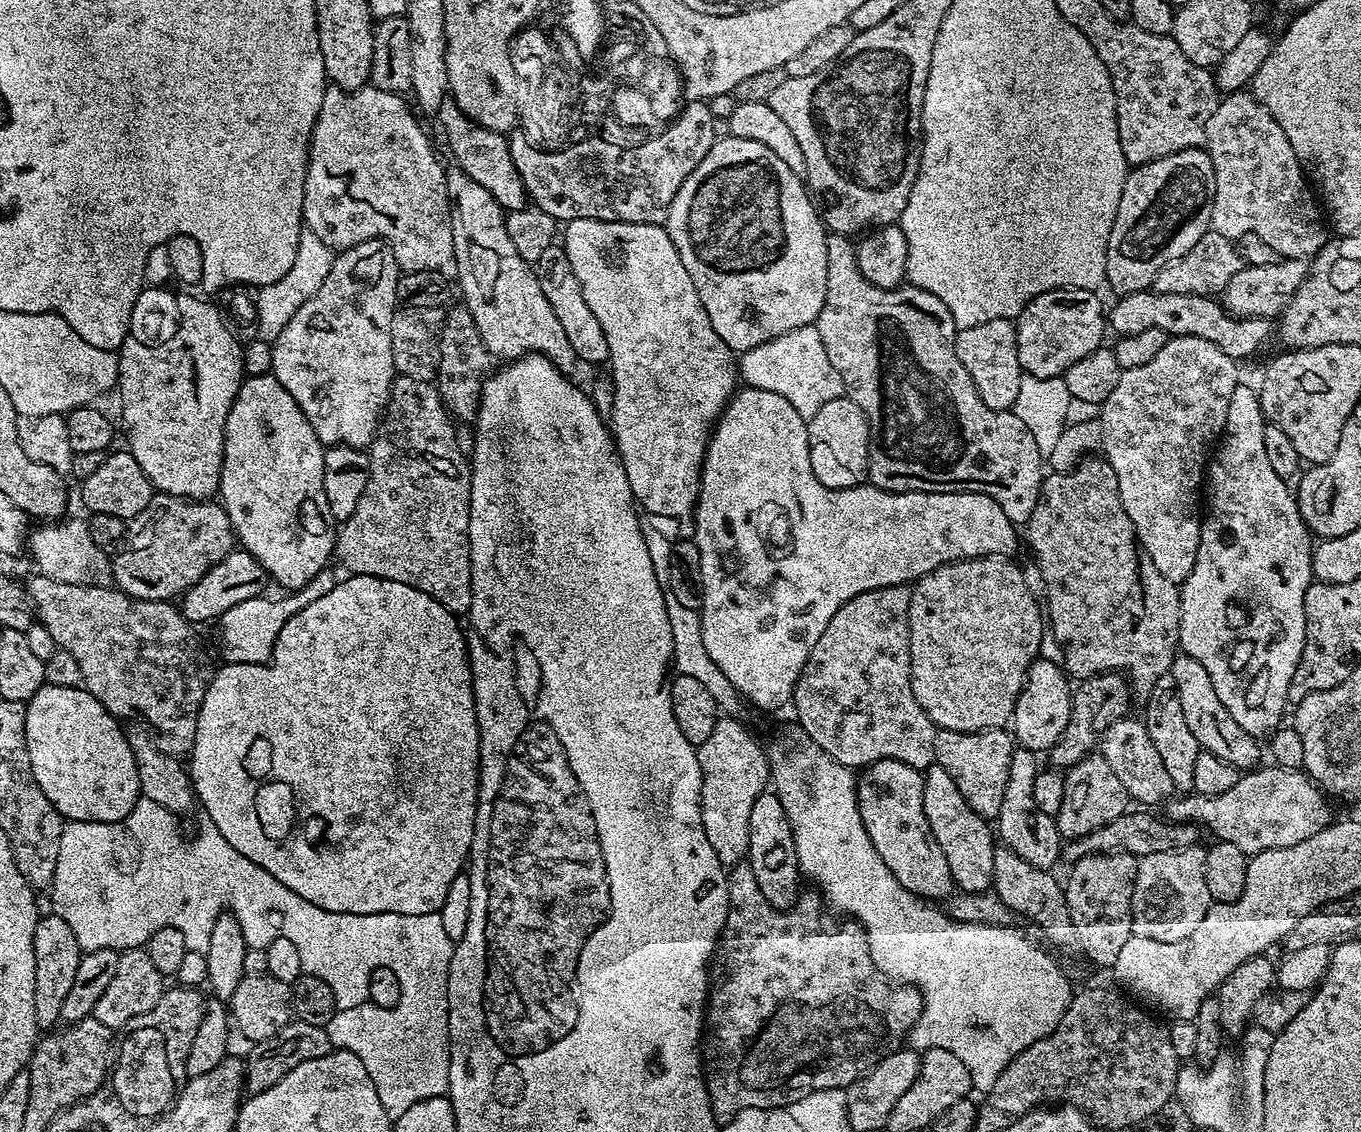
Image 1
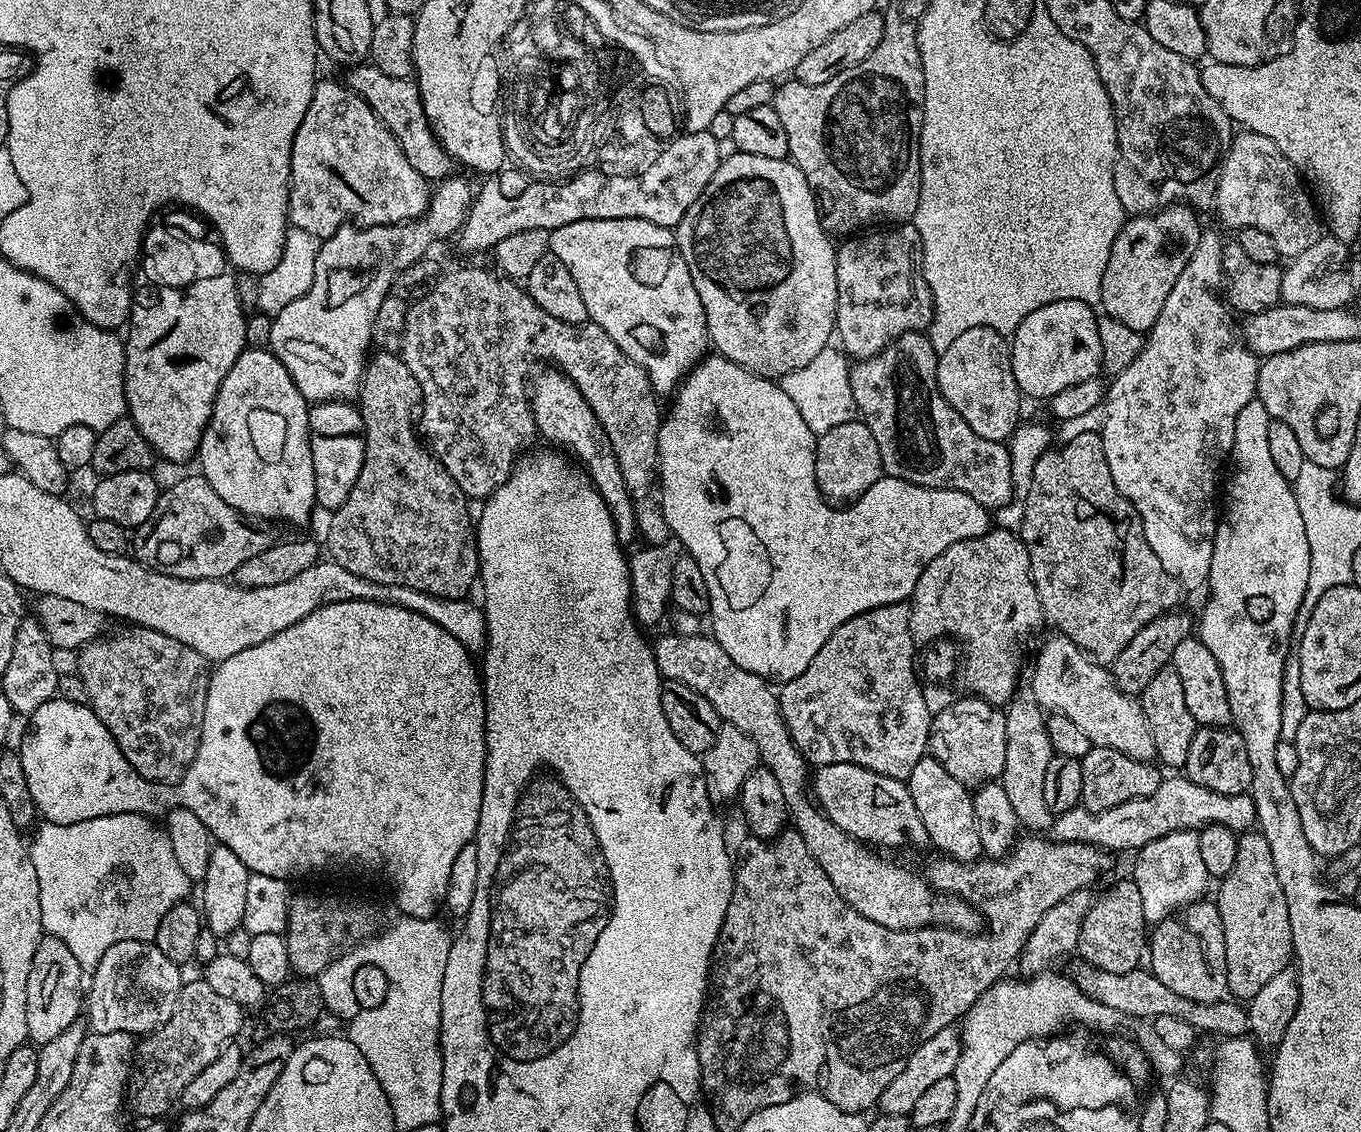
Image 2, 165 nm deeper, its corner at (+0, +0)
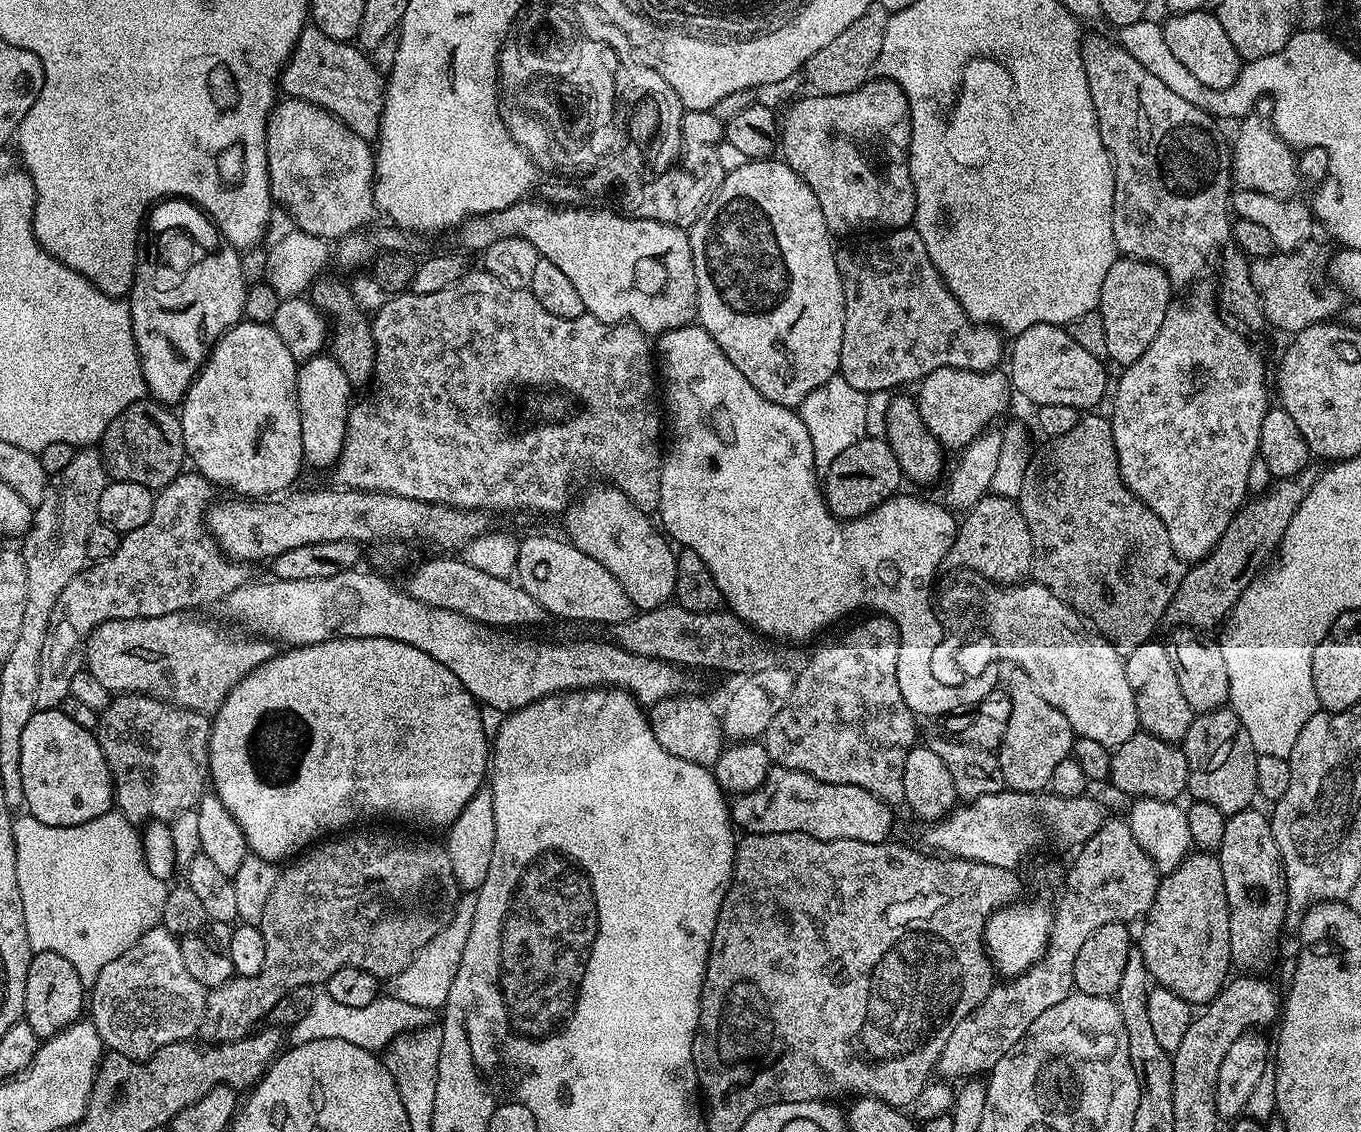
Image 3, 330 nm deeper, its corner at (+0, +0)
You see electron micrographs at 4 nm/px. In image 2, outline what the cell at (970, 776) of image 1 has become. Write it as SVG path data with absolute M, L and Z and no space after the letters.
M964 694L961 700L952 700L945 708L936 708L932 725L928 731L928 752L953 778L966 786L979 786L999 781L1006 766L1006 718L997 705L980 699L979 696Z

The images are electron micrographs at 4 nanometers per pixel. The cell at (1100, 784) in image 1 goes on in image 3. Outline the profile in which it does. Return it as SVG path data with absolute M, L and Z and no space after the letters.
M1137 730L1133 736L1126 738L1126 742L1122 742L1112 752L1108 780L1118 791L1125 792L1128 798L1149 796L1155 800L1171 800L1176 802L1181 799L1180 795L1185 795L1188 792L1188 763L1186 762L1186 754L1179 743L1163 740L1149 732Z

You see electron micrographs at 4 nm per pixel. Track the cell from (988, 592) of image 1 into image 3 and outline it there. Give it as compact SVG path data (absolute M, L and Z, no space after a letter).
M989 494L967 509L964 521L959 521L948 551L947 567L979 574L993 584L1009 585L1023 581L1032 570L1030 526L1022 518L1022 510L1015 499Z

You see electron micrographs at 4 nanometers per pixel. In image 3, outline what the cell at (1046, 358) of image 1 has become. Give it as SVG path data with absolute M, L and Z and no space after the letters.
M1039 324L1022 330L1010 344L1012 372L1010 384L1032 403L1032 406L1074 406L1081 410L1097 407L1103 392L1110 388L1110 380L1104 373L1101 361L1094 354L1082 350L1068 333L1067 327L1059 324Z

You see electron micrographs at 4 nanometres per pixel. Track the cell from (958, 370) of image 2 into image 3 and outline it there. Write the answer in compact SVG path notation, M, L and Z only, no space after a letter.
M943 368L934 370L923 380L919 381L920 396L918 395L918 407L922 422L934 434L941 448L945 450L962 450L970 442L978 439L989 427L991 420L996 420L1008 408L1008 399L1014 396L1010 387L1010 380L1003 371L975 372L974 370L962 370L961 368Z

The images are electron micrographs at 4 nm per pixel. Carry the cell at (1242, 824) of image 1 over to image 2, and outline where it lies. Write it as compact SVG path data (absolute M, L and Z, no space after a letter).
M1172 774L1169 776L1172 776L1169 780L1168 777L1161 779L1158 790L1154 790L1154 794L1150 794L1146 798L1122 802L1122 806L1114 806L1110 810L1101 812L1087 812L1083 806L1063 812L1052 821L1051 839L1057 842L1065 840L1066 842L1079 842L1079 844L1093 844L1096 848L1102 848L1105 852L1113 854L1119 854L1120 851L1132 854L1158 838L1166 838L1166 834L1199 830L1208 824L1221 824L1239 834L1249 831L1256 824L1256 811L1251 795L1214 794L1212 790L1206 790L1205 787L1198 786L1193 780L1189 780L1187 775Z

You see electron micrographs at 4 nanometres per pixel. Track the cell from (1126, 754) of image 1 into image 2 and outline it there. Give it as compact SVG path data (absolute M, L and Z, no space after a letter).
M1059 634L1052 637L1040 648L1036 661L1032 664L1032 692L1031 699L1041 708L1052 714L1059 714L1070 718L1082 734L1097 748L1118 750L1135 760L1156 760L1154 738L1150 738L1150 726L1146 726L1146 714L1140 709L1139 699L1135 695L1123 692L1113 679L1111 671L1105 665L1096 664L1072 640Z

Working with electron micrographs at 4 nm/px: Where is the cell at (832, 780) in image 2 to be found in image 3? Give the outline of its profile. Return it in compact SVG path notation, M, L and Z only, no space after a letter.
M773 766L766 782L731 801L732 823L744 834L801 832L819 840L861 840L882 844L892 832L893 809L874 794L849 784L827 784L798 770Z

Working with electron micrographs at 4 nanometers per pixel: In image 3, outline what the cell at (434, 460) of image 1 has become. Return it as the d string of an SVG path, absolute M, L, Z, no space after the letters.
M317 279L310 288L310 303L330 321L331 355L342 366L346 378L353 386L360 386L364 379L372 376L372 367L376 361L376 347L372 338L372 326L369 317L354 302L352 289L340 280Z

